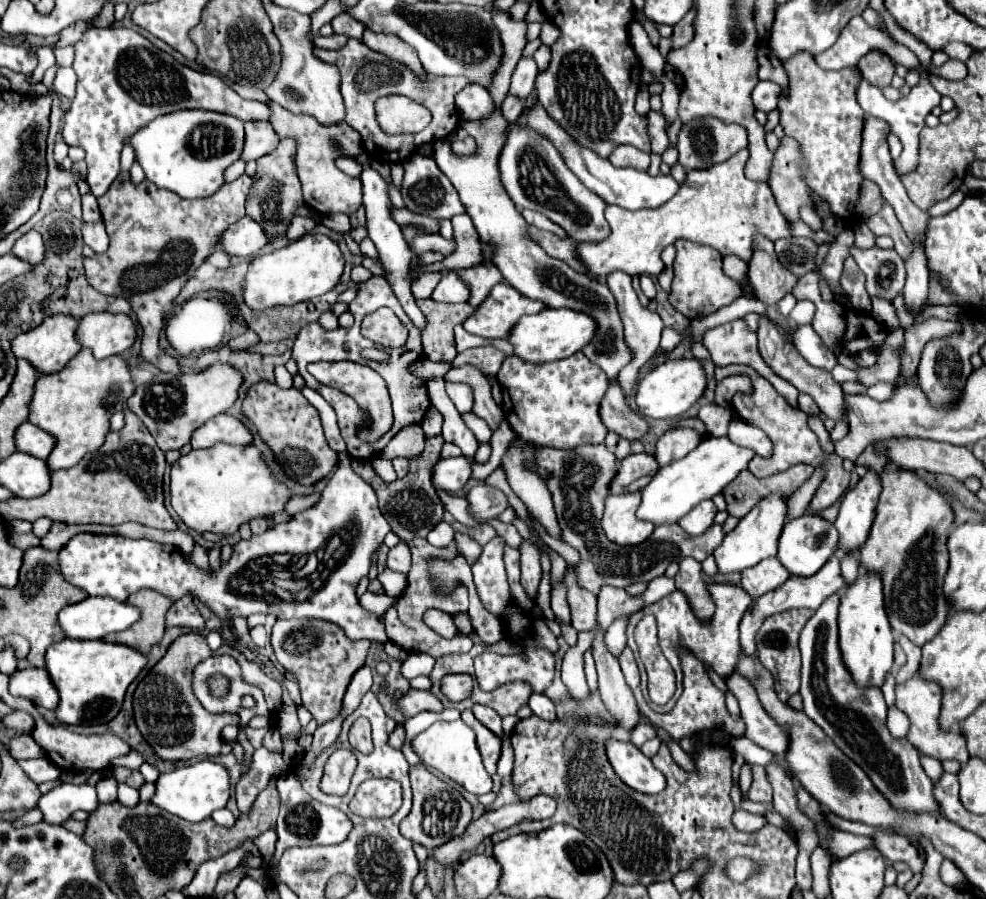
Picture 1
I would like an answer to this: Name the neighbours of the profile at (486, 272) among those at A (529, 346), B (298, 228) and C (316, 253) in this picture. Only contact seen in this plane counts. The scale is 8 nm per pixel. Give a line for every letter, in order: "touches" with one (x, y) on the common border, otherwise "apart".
A: apart
B: apart
C: apart

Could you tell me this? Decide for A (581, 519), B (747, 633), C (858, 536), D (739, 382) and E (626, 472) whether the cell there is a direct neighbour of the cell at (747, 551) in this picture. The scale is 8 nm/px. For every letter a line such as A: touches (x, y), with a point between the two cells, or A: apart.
A: touches (718, 544)
B: apart
C: apart
D: apart
E: apart

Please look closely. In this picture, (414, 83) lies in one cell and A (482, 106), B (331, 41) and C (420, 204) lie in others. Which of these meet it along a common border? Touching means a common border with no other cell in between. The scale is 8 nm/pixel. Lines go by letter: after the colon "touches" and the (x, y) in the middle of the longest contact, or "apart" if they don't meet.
A: touches (455, 97)
B: touches (334, 49)
C: touches (409, 157)

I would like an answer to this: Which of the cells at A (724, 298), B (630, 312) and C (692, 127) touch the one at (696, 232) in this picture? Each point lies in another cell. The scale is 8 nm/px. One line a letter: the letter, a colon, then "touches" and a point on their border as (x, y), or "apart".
A: touches (700, 243)
B: touches (618, 270)
C: touches (717, 163)

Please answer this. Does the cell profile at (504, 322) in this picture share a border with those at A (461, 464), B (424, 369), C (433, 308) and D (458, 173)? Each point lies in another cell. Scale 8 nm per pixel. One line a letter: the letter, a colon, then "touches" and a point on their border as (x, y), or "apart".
A: apart
B: apart
C: touches (469, 317)
D: touches (524, 294)

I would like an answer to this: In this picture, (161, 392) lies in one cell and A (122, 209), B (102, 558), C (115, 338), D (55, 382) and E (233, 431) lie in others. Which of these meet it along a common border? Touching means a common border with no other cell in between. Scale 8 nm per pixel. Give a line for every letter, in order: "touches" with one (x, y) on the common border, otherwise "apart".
A: touches (170, 372)
B: apart
C: apart
D: touches (128, 398)
E: touches (204, 423)

